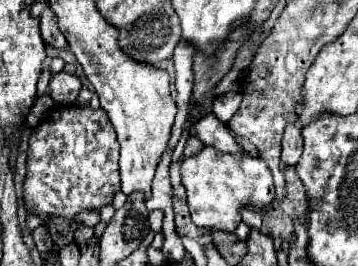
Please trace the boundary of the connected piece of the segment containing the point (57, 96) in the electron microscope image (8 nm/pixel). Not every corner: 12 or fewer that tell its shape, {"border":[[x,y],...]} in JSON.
{"border":[[65,71],[53,73],[49,95],[57,105],[77,99],[81,81]]}

